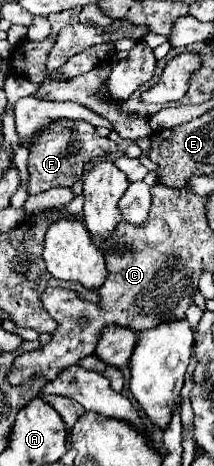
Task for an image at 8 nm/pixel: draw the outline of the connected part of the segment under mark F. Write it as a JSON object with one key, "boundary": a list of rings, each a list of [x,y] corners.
{"boundary":[[[55,120],[51,122],[51,126],[47,130],[41,132],[41,136],[35,140],[35,144],[29,148],[29,186],[27,192],[29,194],[39,194],[45,192],[49,188],[55,186],[73,186],[83,170],[87,162],[95,162],[107,154],[117,152],[117,144],[109,138],[101,138],[95,132],[95,126],[91,126],[85,120]]]}

